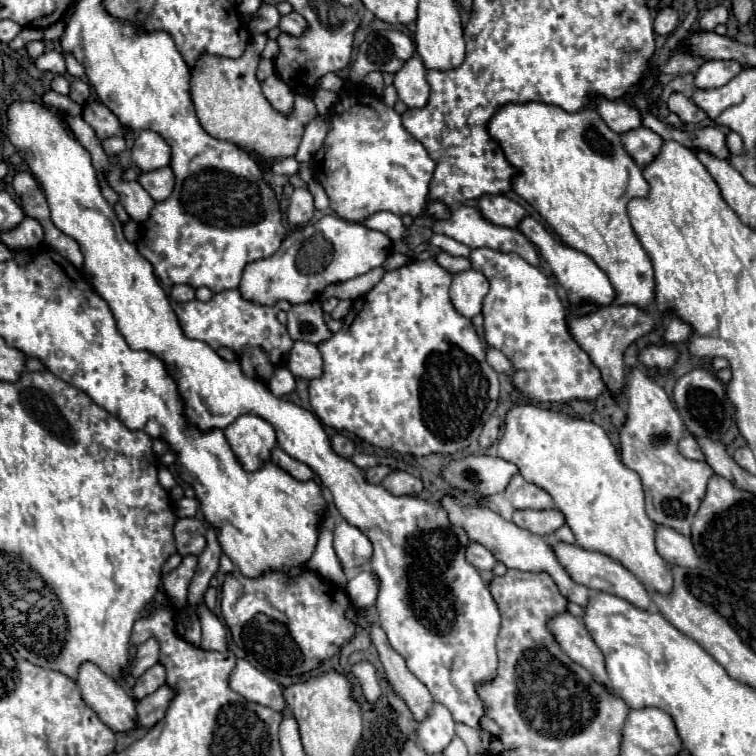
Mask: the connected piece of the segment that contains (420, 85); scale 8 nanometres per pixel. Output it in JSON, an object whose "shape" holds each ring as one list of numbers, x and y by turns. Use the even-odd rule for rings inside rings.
{"shape":[[413,56,395,74,395,88,407,108,423,108,429,100,429,84,425,78,425,66,419,56]]}

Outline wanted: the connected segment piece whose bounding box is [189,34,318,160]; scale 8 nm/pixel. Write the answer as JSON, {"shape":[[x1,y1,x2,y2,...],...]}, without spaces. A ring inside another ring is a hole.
{"shape":[[253,34,245,54,237,60,201,54,191,68,189,94,195,104,197,118,209,136,233,142,243,150,255,150,267,160,275,160,295,156,303,126,318,114,313,100,305,94,297,94,293,118,285,118,283,114,277,114,273,106,269,106,269,100,263,96,261,84,255,78,255,68,261,60,265,42,267,34]]}

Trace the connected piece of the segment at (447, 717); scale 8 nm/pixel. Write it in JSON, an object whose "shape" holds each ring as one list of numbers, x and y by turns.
{"shape":[[433,702,429,716,423,722,419,722,419,728,417,728,419,744,427,754,443,752,453,736,455,736,455,722,449,710,443,704]]}

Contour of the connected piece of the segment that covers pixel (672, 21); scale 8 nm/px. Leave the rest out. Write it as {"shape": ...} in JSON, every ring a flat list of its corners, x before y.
{"shape":[[663,8,663,10,657,14,657,18,655,18,655,26,653,26,653,28,655,28,657,34,667,36,667,34,671,34,671,32,675,30,677,22,679,22,677,12,675,12,673,8]]}

